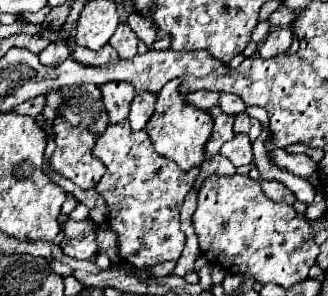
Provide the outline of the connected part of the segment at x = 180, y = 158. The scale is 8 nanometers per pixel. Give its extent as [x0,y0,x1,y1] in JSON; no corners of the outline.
[145,79,213,171]

